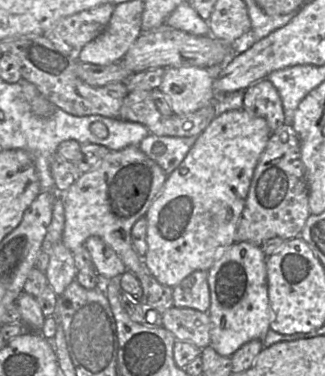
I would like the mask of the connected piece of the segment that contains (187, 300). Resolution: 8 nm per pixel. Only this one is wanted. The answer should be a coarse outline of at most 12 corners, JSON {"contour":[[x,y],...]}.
{"contour":[[207,271],[172,289],[174,306],[207,313]]}

